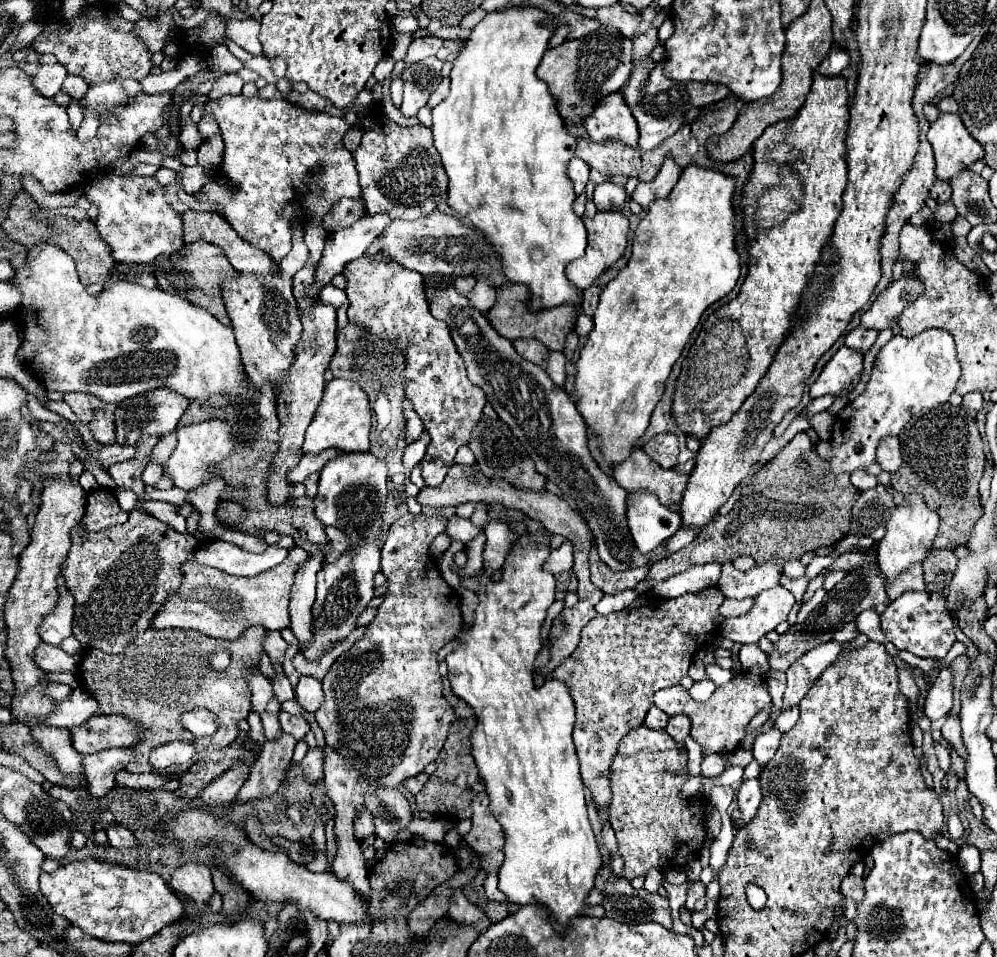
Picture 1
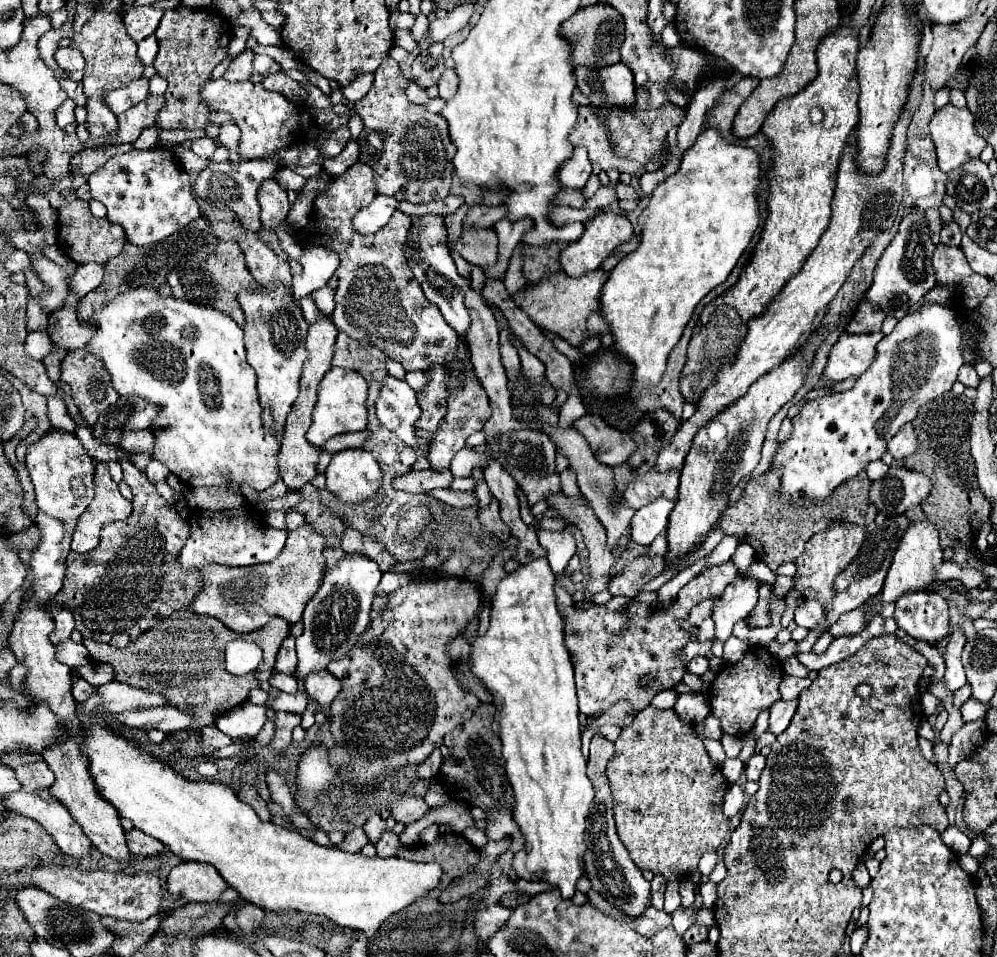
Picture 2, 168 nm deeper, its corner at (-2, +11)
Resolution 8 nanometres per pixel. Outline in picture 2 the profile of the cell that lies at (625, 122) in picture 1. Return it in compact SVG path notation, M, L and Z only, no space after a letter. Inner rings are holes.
M613 64L601 70L575 68L577 88L591 100L593 106L603 104L633 104L635 86L633 72L623 64Z

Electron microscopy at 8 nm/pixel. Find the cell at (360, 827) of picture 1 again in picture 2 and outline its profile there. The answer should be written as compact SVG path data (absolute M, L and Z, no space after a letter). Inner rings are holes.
M384 808L377 811L367 820L367 824L363 826L363 830L365 830L367 838L369 838L369 844L375 844L381 838L381 834L385 832L386 821L389 816L390 813Z

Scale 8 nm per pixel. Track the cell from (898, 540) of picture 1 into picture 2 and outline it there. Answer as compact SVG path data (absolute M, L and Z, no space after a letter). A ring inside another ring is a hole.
M931 520L913 522L899 542L899 548L895 552L895 558L891 562L889 574L887 574L883 590L881 590L881 598L885 602L895 602L905 592L929 590L931 582L937 580L935 576L937 576L937 570L941 564L943 564L943 550L939 546L939 534L937 534L935 524Z

